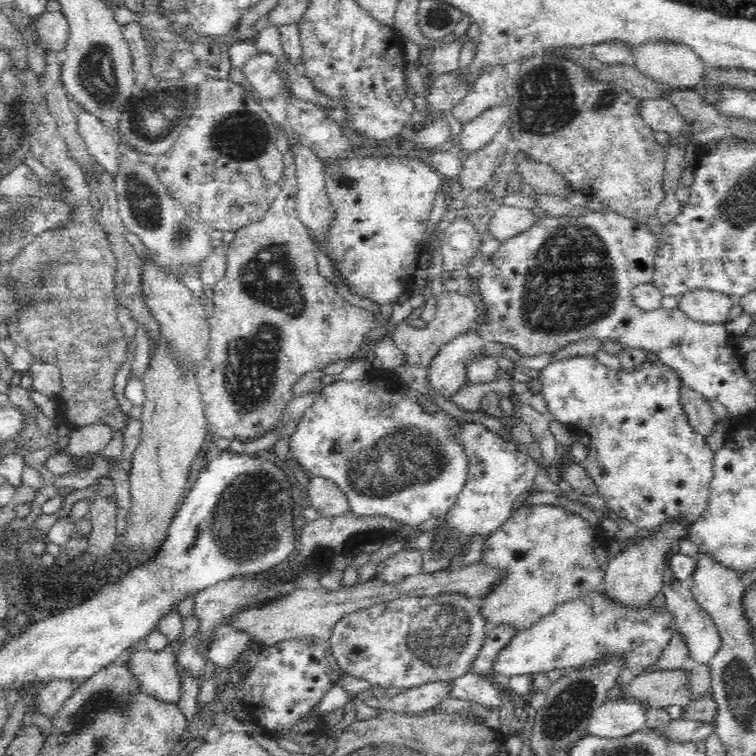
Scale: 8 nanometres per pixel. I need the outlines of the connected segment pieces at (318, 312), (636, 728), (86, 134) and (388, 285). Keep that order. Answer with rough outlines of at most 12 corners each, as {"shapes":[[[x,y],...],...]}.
{"shapes":[[[282,193],[226,245],[195,377],[214,438],[266,436],[384,324],[320,275]],[[613,694],[590,715],[588,735],[647,729],[646,707]],[[80,103],[78,133],[90,154],[115,175],[118,142]],[[421,157],[325,169],[326,255],[352,294],[404,294],[444,176]]]}

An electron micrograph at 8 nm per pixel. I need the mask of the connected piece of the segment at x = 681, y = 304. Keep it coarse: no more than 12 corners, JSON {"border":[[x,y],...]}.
{"border":[[712,289],[686,292],[677,308],[692,320],[730,322],[732,296]]}

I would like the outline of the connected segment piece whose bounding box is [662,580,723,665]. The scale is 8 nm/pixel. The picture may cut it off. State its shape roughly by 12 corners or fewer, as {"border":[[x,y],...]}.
{"border":[[678,580],[666,608],[691,658],[709,665],[723,642],[713,618]]}

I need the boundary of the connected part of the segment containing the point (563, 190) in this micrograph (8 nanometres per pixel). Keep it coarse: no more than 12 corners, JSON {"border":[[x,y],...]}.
{"border":[[520,152],[516,160],[534,194],[562,199],[575,189],[552,167]]}

